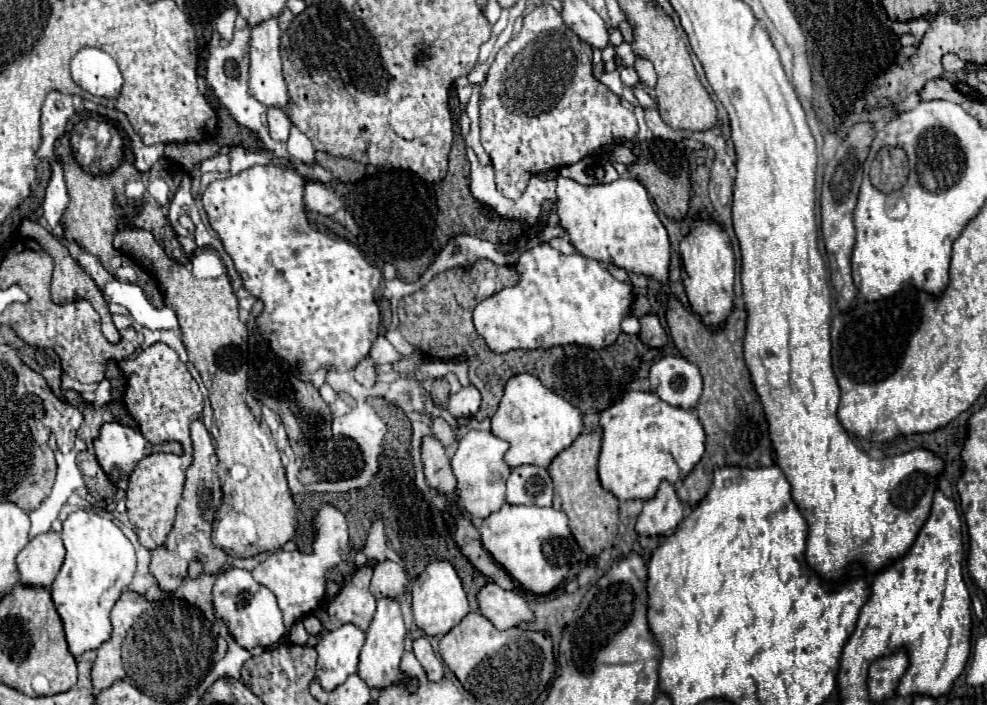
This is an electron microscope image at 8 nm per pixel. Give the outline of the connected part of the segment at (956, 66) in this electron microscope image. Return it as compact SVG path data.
M945 54L943 56L943 68L947 72L957 72L957 70L963 70L965 68L965 62L957 54Z

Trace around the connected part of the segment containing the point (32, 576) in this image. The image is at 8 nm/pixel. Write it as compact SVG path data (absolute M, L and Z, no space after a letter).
M55 530L43 532L29 540L29 544L17 554L17 568L21 582L29 586L49 588L59 574L65 558L65 546L61 534Z

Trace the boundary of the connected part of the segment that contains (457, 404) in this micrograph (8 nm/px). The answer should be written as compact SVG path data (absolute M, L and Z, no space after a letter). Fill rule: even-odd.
M467 386L467 388L461 388L457 394L451 394L447 410L455 418L471 418L471 416L477 414L479 404L481 404L479 390L473 388L473 386Z

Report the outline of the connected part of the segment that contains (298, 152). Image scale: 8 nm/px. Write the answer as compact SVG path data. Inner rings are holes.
M295 126L291 128L289 140L287 140L287 150L297 160L303 160L303 162L313 162L315 160L315 148L313 148L311 140L303 132L299 132Z

